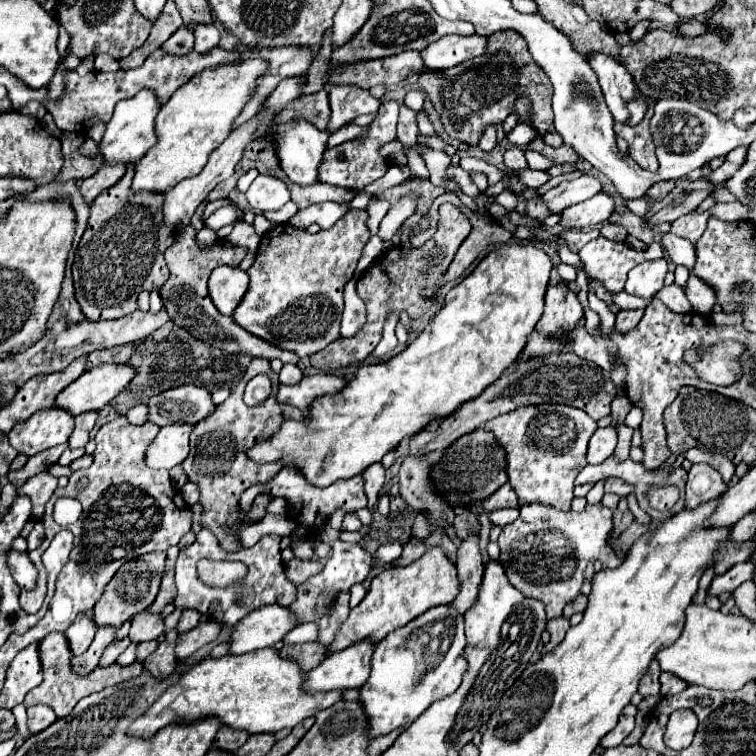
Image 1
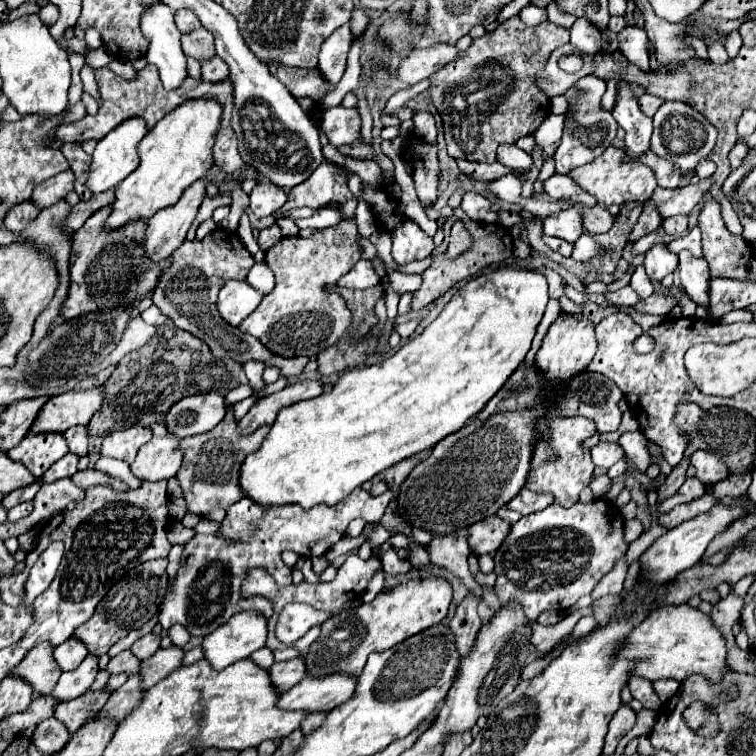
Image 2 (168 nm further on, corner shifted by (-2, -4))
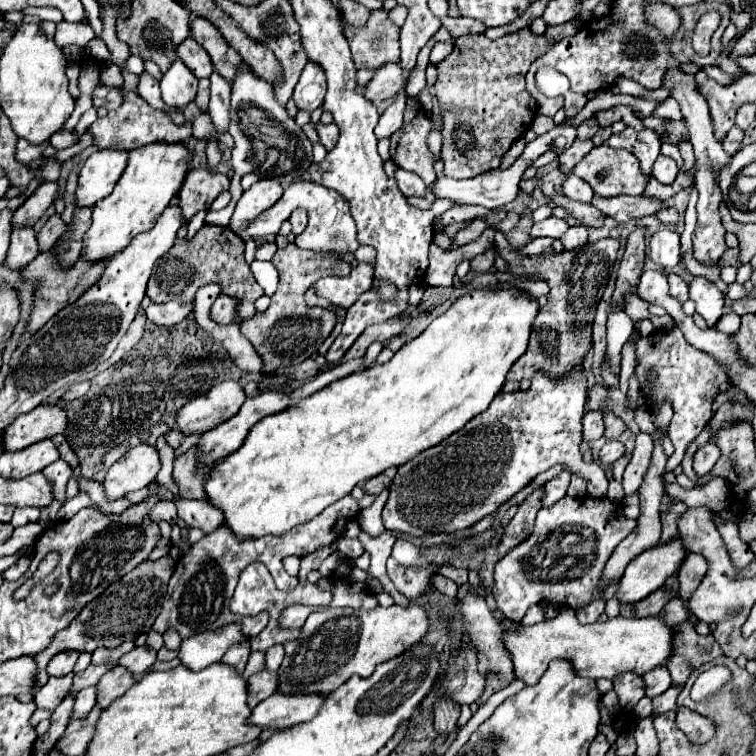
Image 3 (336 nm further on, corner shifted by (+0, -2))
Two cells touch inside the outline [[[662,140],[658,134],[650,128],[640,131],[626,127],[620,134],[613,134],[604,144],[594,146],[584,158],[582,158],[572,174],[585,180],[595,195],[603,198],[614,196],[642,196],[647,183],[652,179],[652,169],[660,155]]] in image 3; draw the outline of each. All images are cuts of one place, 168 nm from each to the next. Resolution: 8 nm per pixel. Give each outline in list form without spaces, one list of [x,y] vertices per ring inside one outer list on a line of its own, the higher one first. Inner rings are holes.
[[[626,127],[620,134],[613,134],[604,145],[612,146],[616,149],[625,149],[630,154],[637,157],[641,172],[648,179],[652,179],[652,169],[660,155],[660,146],[662,140],[658,134],[650,128],[644,128],[640,131],[634,128]]]
[[[601,144],[594,146],[593,149],[584,158],[582,158],[572,174],[585,180],[589,184],[595,195],[603,198],[612,198],[614,196],[642,196],[649,181],[648,177],[641,172],[640,165],[635,155],[630,154],[625,149],[616,149],[612,146]]]

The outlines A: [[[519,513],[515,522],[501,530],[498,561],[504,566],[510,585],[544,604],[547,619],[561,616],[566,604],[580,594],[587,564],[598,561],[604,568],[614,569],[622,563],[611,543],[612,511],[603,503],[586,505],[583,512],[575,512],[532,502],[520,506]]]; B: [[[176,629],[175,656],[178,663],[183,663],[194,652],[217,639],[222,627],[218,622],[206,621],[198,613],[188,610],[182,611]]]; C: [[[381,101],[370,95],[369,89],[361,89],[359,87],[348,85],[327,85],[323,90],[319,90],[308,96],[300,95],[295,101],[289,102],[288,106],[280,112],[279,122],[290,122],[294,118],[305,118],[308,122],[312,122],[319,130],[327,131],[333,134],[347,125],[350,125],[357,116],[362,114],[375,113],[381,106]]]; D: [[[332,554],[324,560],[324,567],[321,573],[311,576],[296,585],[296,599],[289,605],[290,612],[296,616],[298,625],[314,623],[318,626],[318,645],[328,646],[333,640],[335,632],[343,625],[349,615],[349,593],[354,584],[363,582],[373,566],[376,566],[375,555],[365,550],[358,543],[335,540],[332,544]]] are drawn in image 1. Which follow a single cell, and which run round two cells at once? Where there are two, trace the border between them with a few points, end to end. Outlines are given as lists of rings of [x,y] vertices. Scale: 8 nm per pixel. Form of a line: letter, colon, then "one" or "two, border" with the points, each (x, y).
A: one
B: two, border (203, 619), (195, 627), (178, 634)
C: two, border (325, 88), (329, 106), (326, 130)
D: one

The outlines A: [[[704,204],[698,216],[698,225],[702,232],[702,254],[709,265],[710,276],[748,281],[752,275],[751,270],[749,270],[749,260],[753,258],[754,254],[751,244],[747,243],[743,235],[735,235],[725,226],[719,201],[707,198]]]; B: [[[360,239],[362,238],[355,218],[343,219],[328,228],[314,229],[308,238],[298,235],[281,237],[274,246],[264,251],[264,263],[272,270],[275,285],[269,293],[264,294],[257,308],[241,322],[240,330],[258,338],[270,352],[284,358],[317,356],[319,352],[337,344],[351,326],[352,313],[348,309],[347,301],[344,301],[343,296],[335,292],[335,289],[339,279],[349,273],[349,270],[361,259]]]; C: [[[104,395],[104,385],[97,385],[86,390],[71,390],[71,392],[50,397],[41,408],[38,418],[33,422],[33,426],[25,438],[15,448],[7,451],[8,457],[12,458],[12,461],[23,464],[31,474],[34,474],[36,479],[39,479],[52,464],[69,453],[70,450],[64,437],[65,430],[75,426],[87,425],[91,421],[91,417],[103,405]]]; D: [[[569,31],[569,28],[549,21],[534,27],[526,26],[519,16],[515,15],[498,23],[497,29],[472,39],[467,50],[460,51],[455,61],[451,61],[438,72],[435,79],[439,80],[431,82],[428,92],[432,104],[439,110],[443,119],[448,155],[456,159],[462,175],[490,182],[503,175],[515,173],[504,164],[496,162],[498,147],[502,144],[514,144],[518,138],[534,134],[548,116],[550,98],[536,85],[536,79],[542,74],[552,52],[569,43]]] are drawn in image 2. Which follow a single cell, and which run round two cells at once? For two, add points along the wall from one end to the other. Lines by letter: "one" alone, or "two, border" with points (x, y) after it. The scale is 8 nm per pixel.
A: one
B: one
C: two, border (30, 431), (47, 432), (63, 433)
D: two, border (456, 159), (465, 158), (467, 160), (495, 162)

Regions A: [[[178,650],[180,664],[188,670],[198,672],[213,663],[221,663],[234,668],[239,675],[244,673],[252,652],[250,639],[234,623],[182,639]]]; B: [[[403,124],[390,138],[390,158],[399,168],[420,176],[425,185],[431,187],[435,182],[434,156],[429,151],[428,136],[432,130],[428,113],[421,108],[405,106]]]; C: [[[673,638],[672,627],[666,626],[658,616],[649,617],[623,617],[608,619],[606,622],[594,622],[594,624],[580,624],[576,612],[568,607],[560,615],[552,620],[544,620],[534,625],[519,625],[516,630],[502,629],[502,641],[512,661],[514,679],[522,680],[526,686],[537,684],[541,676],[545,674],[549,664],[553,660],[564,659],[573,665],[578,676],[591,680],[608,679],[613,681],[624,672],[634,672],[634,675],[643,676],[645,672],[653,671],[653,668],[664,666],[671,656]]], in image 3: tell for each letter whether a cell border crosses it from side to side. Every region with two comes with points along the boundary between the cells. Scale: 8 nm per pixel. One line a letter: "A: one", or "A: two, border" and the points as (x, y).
A: two, border (245, 640), (234, 642), (224, 652), (219, 660), (220, 662)
B: one
C: one

